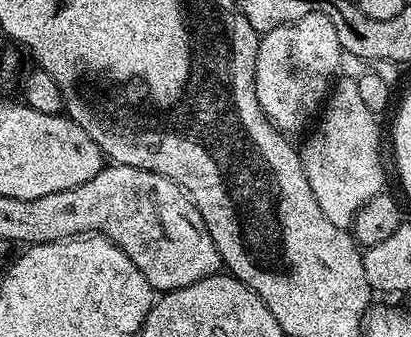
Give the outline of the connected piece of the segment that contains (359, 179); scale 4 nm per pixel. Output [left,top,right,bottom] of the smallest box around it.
[299,79,385,229]

